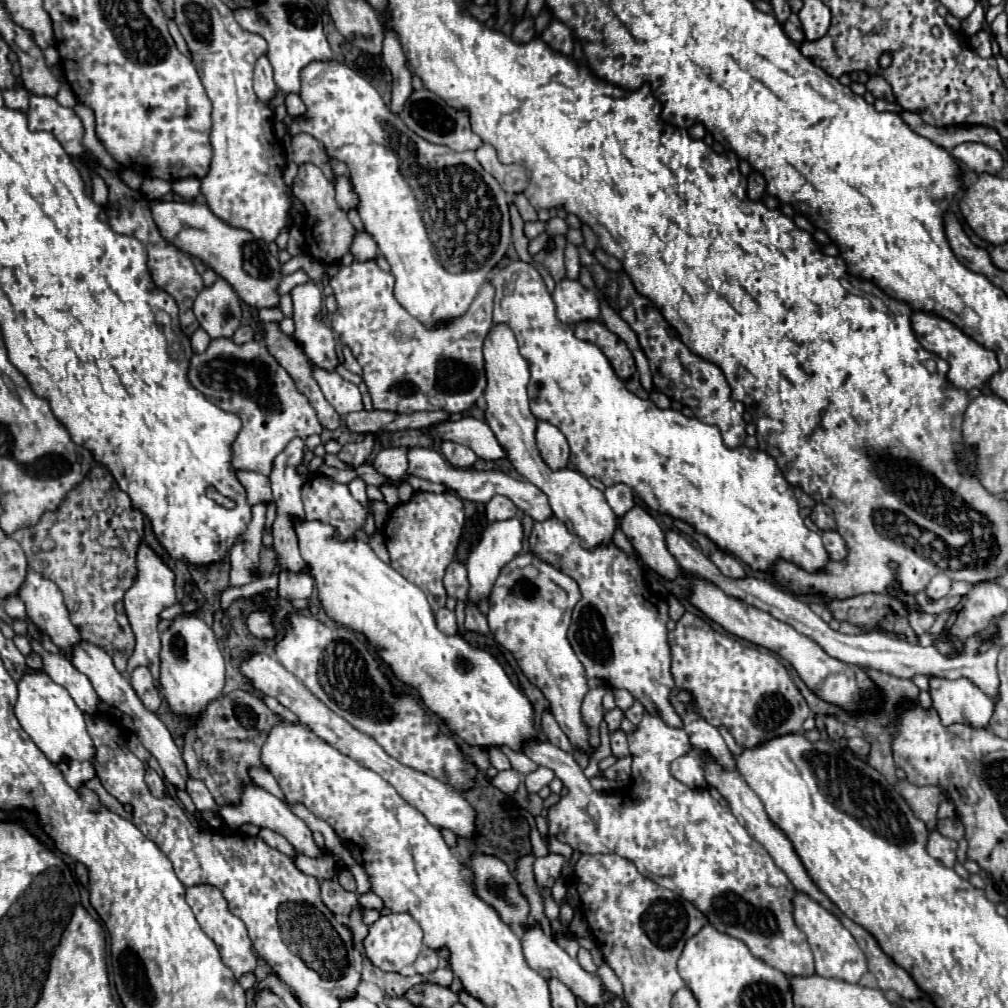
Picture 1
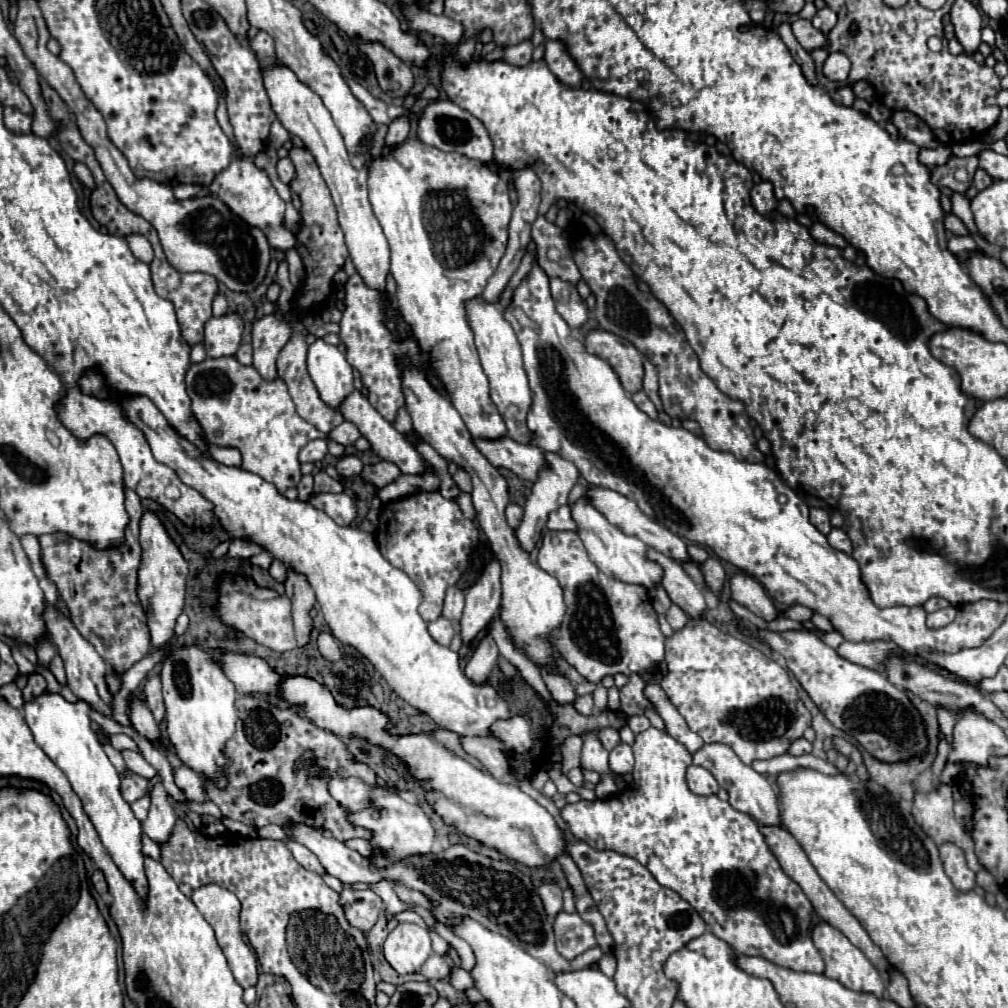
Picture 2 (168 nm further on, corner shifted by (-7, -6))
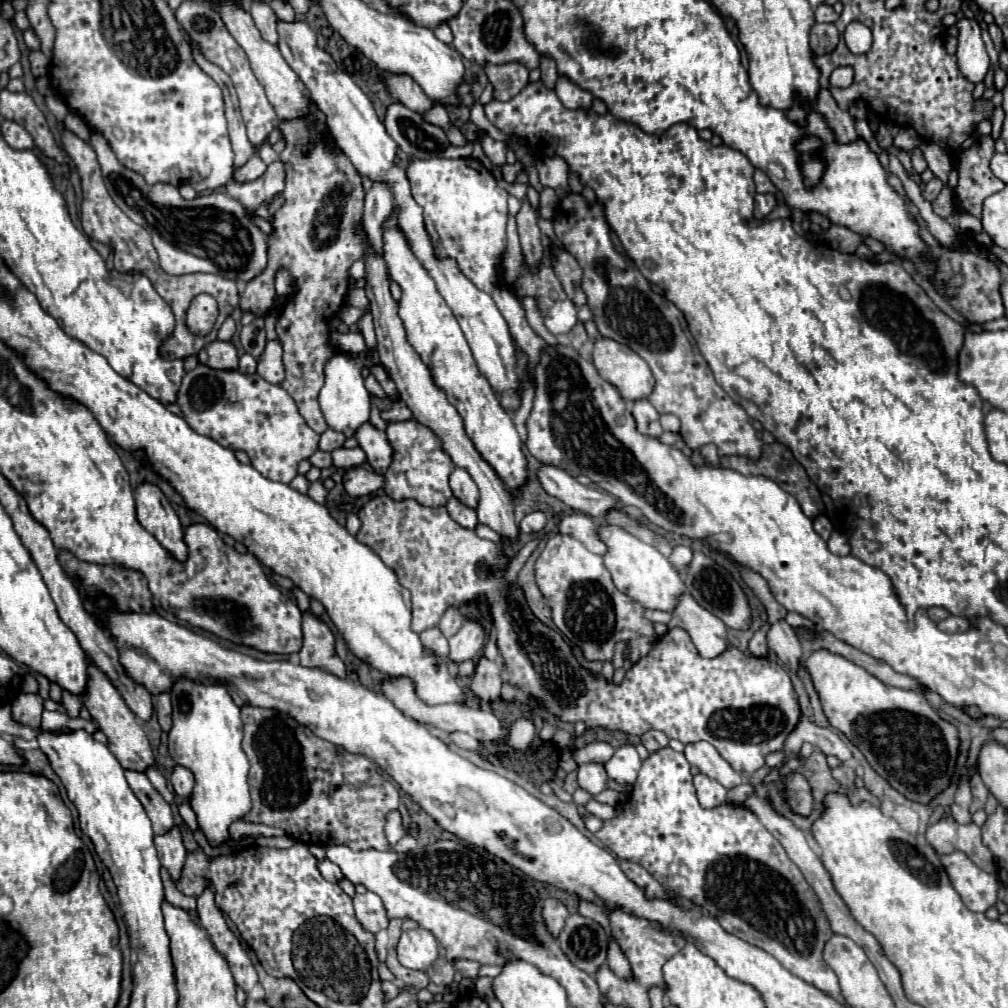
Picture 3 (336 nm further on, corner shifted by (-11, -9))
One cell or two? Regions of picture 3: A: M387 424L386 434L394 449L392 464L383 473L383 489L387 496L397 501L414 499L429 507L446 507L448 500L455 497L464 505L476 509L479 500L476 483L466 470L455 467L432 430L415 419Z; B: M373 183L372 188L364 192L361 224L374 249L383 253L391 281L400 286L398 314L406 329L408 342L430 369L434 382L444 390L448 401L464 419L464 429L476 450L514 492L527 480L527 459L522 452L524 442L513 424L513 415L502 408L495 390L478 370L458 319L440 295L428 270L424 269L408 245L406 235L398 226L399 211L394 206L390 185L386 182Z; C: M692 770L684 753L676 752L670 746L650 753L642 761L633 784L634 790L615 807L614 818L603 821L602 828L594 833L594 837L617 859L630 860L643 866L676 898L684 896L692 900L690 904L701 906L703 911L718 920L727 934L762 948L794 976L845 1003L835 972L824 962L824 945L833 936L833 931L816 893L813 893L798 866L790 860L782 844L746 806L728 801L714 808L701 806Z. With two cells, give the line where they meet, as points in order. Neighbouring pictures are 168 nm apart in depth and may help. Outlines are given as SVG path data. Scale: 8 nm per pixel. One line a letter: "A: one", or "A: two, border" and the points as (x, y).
A: two, border (455, 467), (448, 476), (449, 488), (453, 496)
B: two, border (394, 206), (381, 225), (381, 248), (383, 252)
C: one

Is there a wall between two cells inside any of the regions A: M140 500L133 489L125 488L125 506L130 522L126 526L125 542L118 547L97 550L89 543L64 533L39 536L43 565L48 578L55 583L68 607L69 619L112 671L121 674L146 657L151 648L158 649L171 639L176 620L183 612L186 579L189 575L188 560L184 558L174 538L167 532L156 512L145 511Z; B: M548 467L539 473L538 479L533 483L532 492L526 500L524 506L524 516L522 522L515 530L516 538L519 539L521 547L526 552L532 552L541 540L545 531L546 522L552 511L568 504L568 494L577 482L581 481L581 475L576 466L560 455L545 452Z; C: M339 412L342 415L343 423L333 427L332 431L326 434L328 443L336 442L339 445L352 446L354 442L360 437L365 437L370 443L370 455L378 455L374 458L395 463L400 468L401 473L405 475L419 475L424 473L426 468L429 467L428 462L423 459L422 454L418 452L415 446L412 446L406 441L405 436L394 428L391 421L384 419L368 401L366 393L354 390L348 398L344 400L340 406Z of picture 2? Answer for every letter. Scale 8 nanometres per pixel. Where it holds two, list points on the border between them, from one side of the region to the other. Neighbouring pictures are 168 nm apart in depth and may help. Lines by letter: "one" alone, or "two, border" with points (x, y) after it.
A: two, border (144, 509), (138, 524), (141, 558), (137, 571), (137, 594), (146, 615), (152, 647)
B: one
C: two, border (343, 420), (349, 420), (357, 428), (361, 436)

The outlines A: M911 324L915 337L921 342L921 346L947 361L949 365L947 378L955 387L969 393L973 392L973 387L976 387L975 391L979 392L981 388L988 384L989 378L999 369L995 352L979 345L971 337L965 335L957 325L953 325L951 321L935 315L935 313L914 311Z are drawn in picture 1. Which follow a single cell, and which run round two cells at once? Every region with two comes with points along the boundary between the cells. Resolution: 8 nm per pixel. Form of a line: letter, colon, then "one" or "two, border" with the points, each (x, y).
A: one

